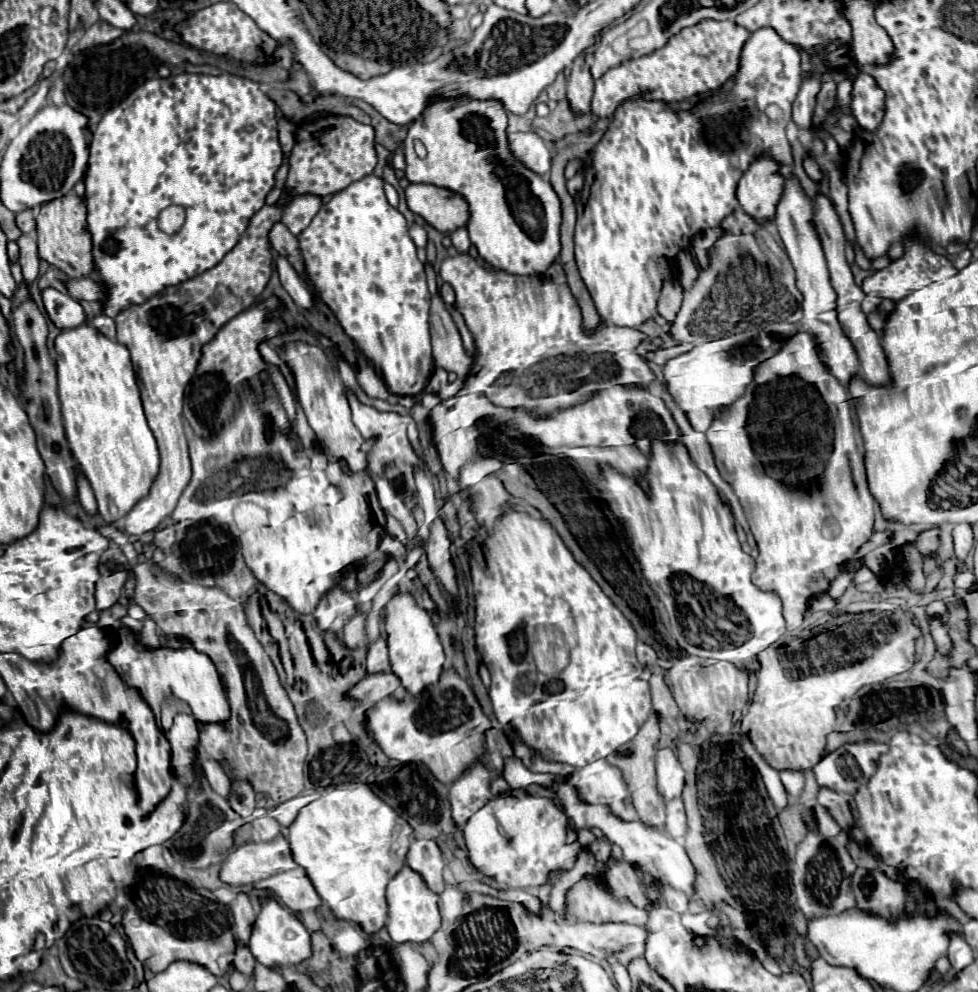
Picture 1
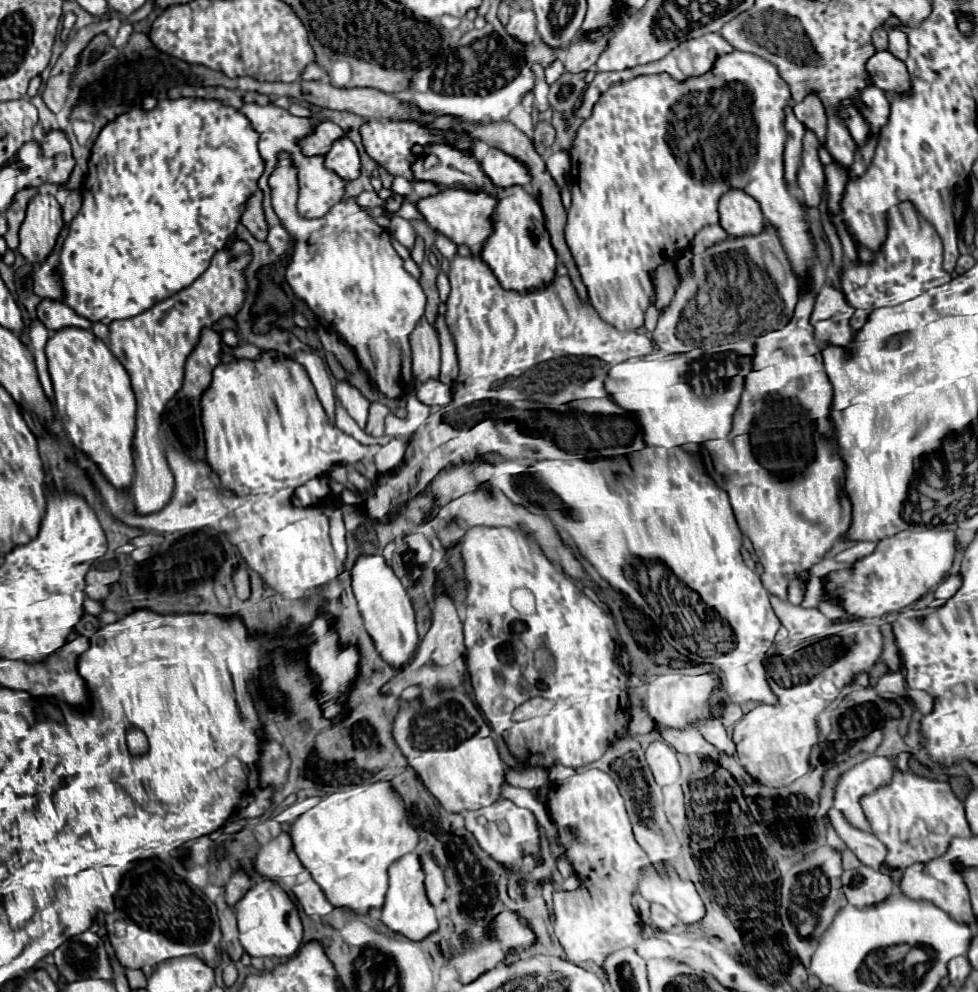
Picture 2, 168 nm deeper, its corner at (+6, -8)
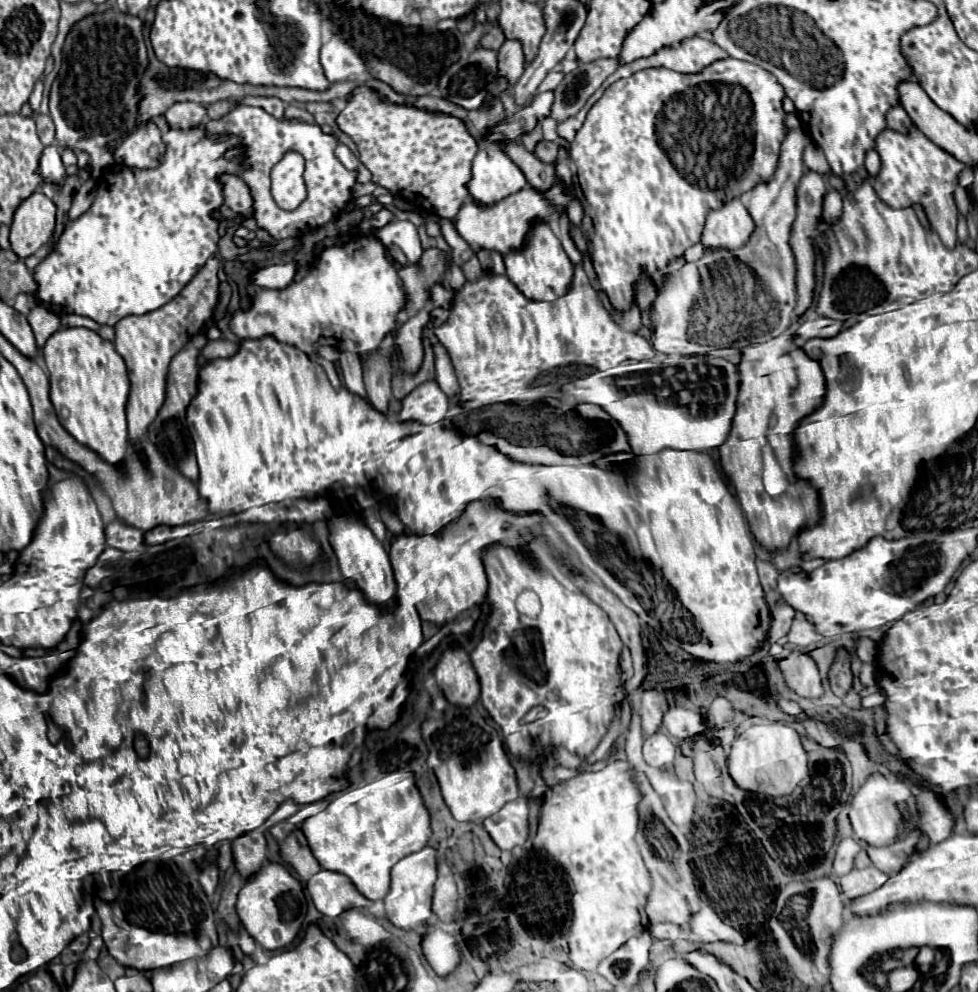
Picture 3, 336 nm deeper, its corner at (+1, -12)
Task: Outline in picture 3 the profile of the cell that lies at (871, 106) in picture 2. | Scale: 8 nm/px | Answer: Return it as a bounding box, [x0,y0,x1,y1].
[887,106,913,134]

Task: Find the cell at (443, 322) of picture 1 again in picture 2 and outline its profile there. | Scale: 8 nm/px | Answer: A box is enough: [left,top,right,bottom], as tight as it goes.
[412,318,440,384]

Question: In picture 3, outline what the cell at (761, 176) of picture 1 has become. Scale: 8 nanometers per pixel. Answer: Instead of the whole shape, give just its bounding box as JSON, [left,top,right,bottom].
[701,198,753,250]

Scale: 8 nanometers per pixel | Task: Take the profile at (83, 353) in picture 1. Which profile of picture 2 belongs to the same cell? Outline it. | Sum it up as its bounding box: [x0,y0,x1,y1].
[46,328,136,492]

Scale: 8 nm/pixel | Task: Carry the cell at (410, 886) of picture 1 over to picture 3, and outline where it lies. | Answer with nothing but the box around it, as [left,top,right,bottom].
[385,846,437,930]

